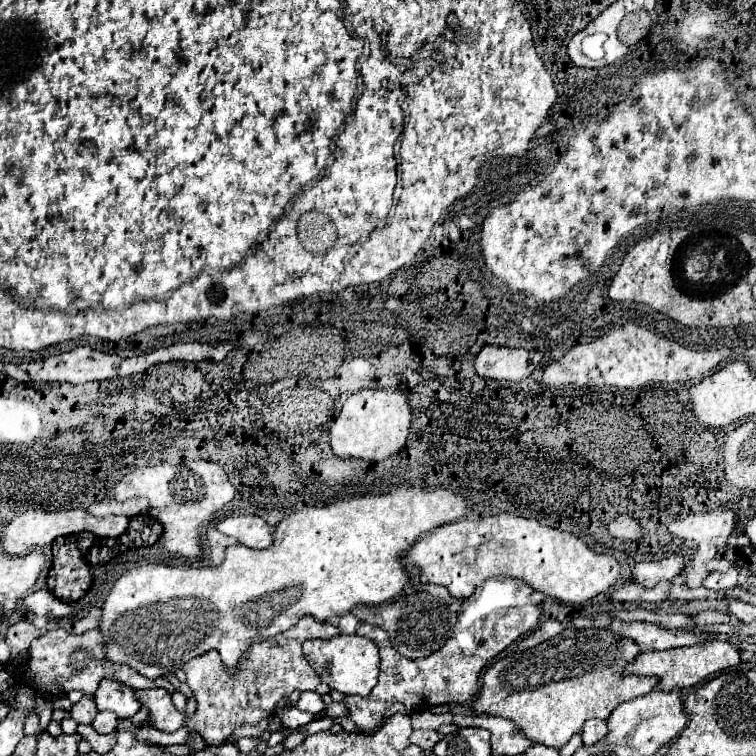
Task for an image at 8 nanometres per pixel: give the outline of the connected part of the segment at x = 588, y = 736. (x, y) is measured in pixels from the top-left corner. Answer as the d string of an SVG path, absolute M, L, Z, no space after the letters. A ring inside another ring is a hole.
M592 719L582 729L582 739L584 739L584 745L588 745L588 747L596 745L606 735L608 735L608 723L602 721L602 719Z

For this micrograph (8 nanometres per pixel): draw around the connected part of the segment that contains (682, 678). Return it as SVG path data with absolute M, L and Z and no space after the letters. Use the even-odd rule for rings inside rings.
M702 641L688 647L676 647L668 651L646 651L640 653L632 665L624 673L636 673L636 675L654 675L660 677L660 689L672 691L674 687L694 687L708 679L710 675L716 675L728 667L740 665L742 651L732 645L730 641Z

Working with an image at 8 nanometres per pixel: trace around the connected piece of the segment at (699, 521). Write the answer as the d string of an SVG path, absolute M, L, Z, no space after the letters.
M714 509L708 513L686 515L684 519L672 521L668 531L676 537L690 539L700 551L716 553L716 547L724 545L736 525L736 513L732 509Z

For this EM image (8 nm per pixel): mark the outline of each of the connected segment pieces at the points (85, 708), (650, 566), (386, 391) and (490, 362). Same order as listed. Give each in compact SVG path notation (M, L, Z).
M84 695L78 703L72 705L70 709L70 717L76 721L76 723L92 723L94 717L96 717L98 709L96 709L96 701L92 695Z
M670 555L662 561L652 561L652 563L638 563L632 569L632 579L644 587L654 587L660 581L670 581L676 579L686 565L686 559L682 555Z
M402 387L360 389L358 393L350 395L342 405L342 411L330 429L330 443L338 457L360 457L368 461L382 461L404 447L406 437L410 433L410 423L412 423L412 407Z
M486 345L478 353L474 367L480 377L498 381L522 381L536 369L542 357L544 357L542 351Z

